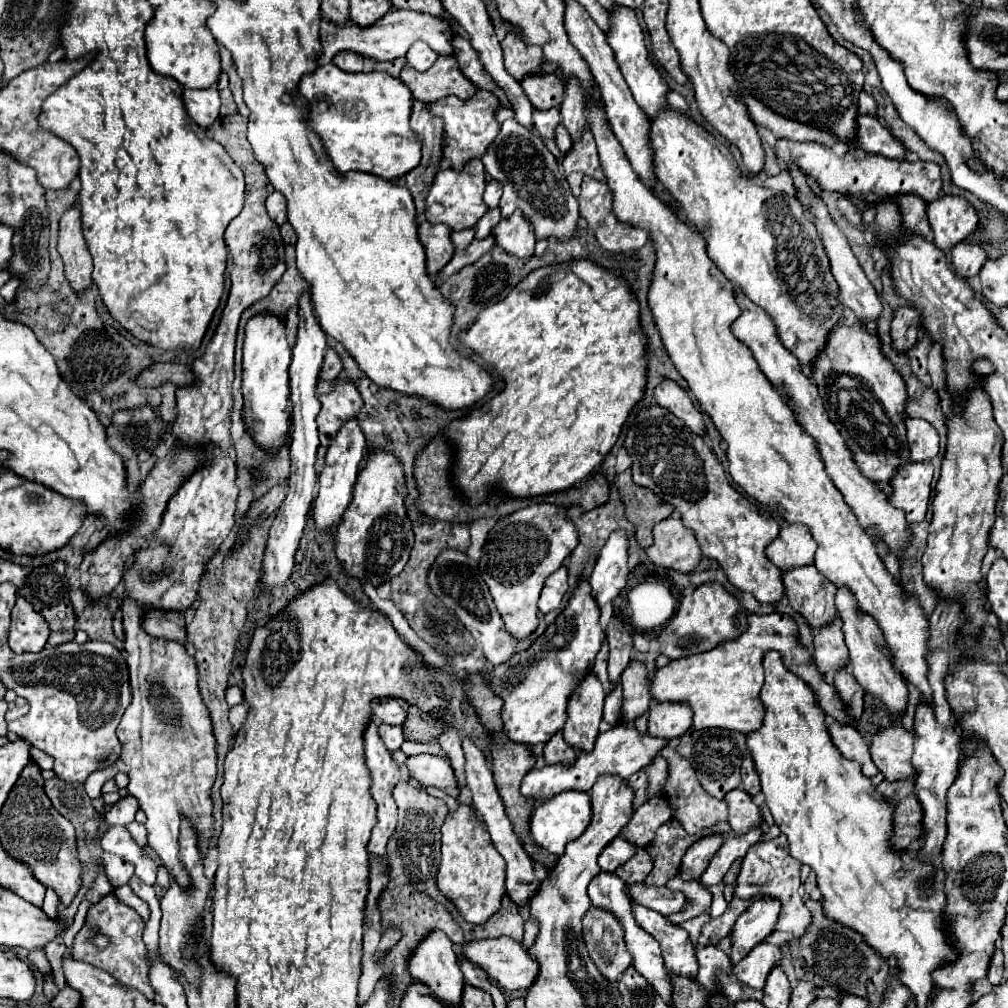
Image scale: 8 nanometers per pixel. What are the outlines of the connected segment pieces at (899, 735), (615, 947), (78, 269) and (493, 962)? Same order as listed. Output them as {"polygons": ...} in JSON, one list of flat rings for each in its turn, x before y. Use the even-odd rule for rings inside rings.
{"polygons":[[[891,726,875,734,871,744,871,758,887,780,907,780,913,776,913,730]],[[589,908,583,916,583,940,593,964,607,980,617,980,631,966,621,922,601,908]],[[73,204,59,220,59,254,65,264,65,274,75,292,91,286,91,254,81,234,81,214]],[[495,938,495,940,479,940,479,942,467,942,463,946,463,956,471,960,473,964,481,966,501,988,505,990,527,990,539,972,537,960,529,954,529,950,521,944,515,942,513,938]]]}

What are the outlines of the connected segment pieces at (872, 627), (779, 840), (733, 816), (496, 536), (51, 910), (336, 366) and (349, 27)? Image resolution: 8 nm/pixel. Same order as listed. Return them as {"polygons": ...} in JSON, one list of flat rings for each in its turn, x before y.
{"polygons":[[[845,588,837,590,835,596,835,606,837,606,837,614,843,620,843,634,845,634,845,644,849,648,849,660,851,660,851,674,857,678,857,682,877,700,881,700,891,716,899,716,905,712,907,706,907,684,901,678,901,674,893,668,891,658,881,652,879,642,883,640,879,626,875,624,875,620,871,616,865,614,857,614,857,604,855,598,851,596,851,592]],[[777,836,773,840,761,840,755,846,751,846,743,858,741,874,737,876,735,894,739,898,753,898,755,894,771,894,779,898,783,908,781,908,781,916,777,922,777,930,789,930,793,932,793,936,801,936,805,928,811,924,811,914,799,896,799,886,801,886,799,868,801,868,801,862,791,858,785,836]],[[735,788,733,792,727,792,725,798,727,808,729,808,729,824,735,836,741,836,743,832,751,830,751,828,759,828,763,824,759,808,753,804,751,796,741,790]],[[531,504,527,508,499,518,497,524,491,528,483,546,483,556,479,560,479,572,485,584,489,586,489,592,495,600,495,608,505,624,505,630,513,640,523,642,535,632,541,618,539,612,547,614,559,608,563,594,569,588,567,568,563,568,561,564,573,552,575,546,577,530,573,522,567,518,567,510,553,504]],[[51,888,46,889,42,910,51,918,51,920,59,920,59,912,57,912,57,904,60,900,55,896,55,892]],[[327,350,325,360,323,360,323,368,321,368,321,376,319,376,319,384,331,384,339,376,341,370,343,370,343,366,341,366,337,352]],[[393,10,387,16,383,16,379,22,375,22,369,28,359,28,353,22,345,24,345,26,335,26,329,20,321,20,321,44,323,44,323,56,319,60,319,64,329,64,333,60,333,56,341,50,353,50,365,58,373,58,373,60,395,60,407,54,409,46,417,40,429,44,437,54,453,54,453,38,455,38,455,30,453,30,453,20,451,18,437,18,437,16,429,16,423,12,413,12,413,10]]]}

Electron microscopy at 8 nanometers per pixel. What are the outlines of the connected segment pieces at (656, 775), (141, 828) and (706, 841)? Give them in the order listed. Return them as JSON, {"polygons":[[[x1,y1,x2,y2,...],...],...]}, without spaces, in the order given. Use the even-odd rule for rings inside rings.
{"polygons":[[[657,756,647,768,645,768,645,774,649,778,649,798,653,796,661,796,663,790,665,790,665,780,669,776,669,764,667,760,663,760,663,756]],[[133,821,126,825,126,828,140,847,147,844,147,831,144,824,139,824,138,822]],[[711,834,693,844,681,858,681,878,683,880,699,880,701,872,709,866,709,860,715,856,719,846,723,844,723,834]]]}

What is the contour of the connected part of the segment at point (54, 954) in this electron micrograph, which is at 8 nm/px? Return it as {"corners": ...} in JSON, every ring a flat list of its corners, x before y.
{"corners":[[61,930,53,940,49,940,45,944,45,954,47,954,47,960,51,962,53,976,55,976,55,982,59,988,63,988,63,972,61,972,61,964,59,964,59,960,63,958,63,932,65,930]]}

